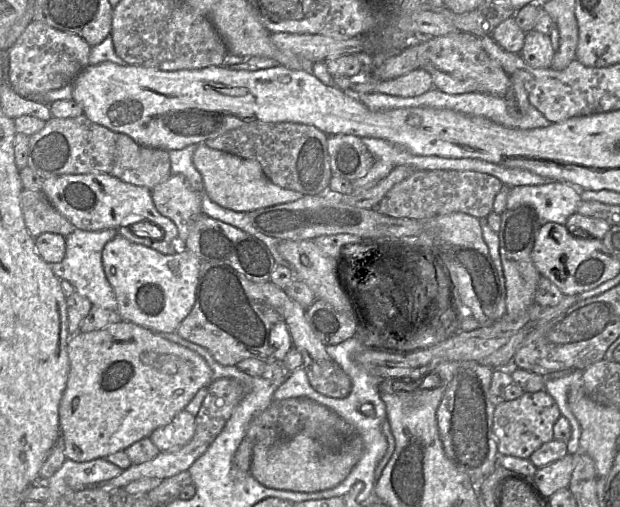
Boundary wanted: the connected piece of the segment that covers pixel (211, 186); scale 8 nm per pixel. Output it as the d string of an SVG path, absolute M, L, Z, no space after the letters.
M205 143L198 144L195 149L193 164L202 175L204 190L210 199L233 211L250 212L296 201L303 196L300 192L285 189L273 183L256 160L243 159L234 154L210 148Z

